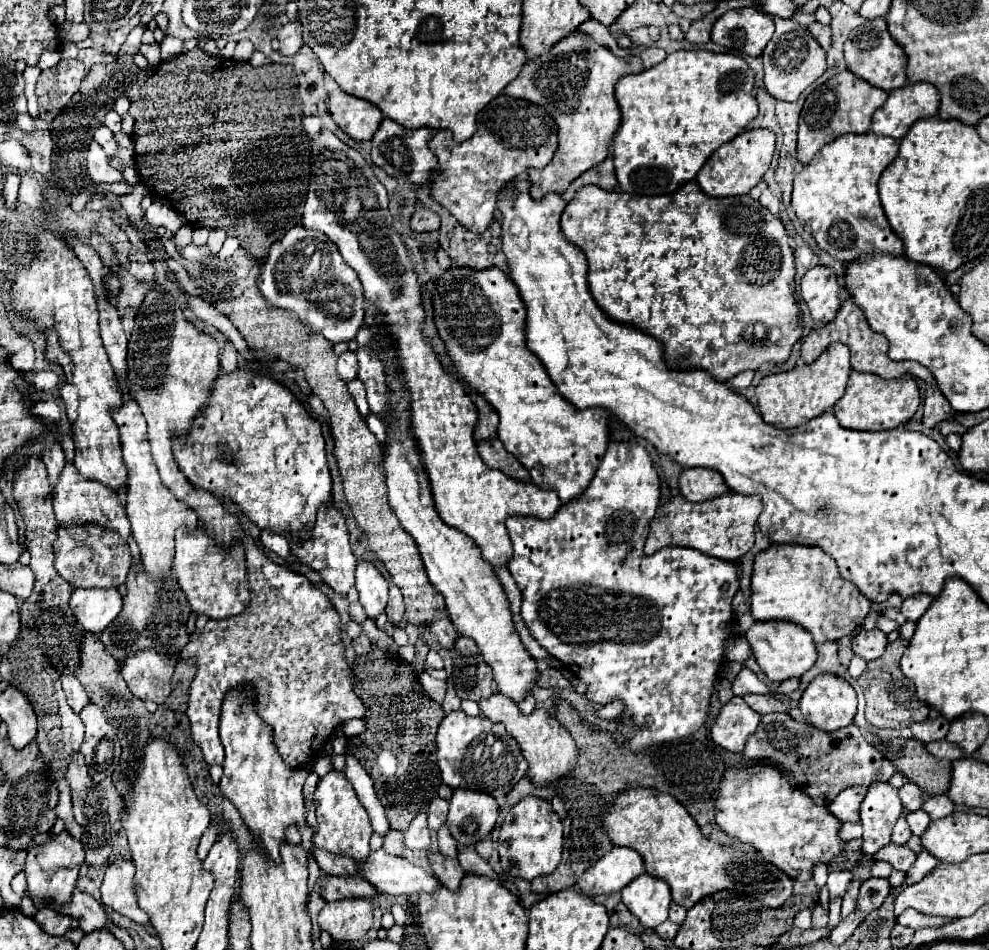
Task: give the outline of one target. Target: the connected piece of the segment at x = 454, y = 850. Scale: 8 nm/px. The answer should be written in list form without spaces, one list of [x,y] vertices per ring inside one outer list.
[[[442,826],[438,830],[438,848],[446,858],[456,858],[458,856],[458,846],[456,846],[456,842],[450,836],[450,830],[446,826]]]

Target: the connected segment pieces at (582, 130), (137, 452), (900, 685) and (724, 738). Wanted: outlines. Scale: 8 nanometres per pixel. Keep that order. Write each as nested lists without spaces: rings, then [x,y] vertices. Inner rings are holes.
[[[574,30],[574,34],[562,38],[562,42],[556,42],[546,54],[542,54],[542,58],[526,60],[516,80],[504,88],[504,94],[542,106],[558,126],[558,148],[554,158],[546,168],[536,170],[538,178],[530,178],[532,198],[542,198],[548,192],[562,194],[574,178],[606,160],[608,148],[612,146],[612,138],[622,120],[614,94],[616,82],[624,74],[642,70],[644,66],[638,58],[618,58],[608,46],[598,44],[590,34],[580,30]]]
[[[130,396],[120,410],[114,410],[114,422],[120,428],[120,444],[122,444],[122,456],[130,470],[130,482],[128,482],[128,520],[132,524],[132,536],[140,548],[142,566],[152,578],[162,578],[172,568],[174,558],[174,532],[182,526],[188,528],[188,532],[194,532],[198,526],[198,516],[192,508],[188,508],[184,502],[176,500],[170,490],[162,484],[158,476],[158,468],[150,456],[150,444],[146,438],[146,420],[134,400]]]
[[[904,640],[890,642],[886,646],[882,658],[868,662],[866,670],[858,678],[858,686],[862,688],[864,698],[866,698],[866,720],[868,720],[868,724],[872,724],[876,728],[900,730],[904,726],[910,726],[914,722],[924,722],[928,718],[930,708],[924,702],[918,702],[914,684],[908,682],[908,678],[900,670],[900,658],[902,658],[906,646],[908,644]]]
[[[732,696],[720,710],[710,734],[716,744],[728,752],[744,752],[746,738],[758,730],[762,714],[752,710],[740,696]]]

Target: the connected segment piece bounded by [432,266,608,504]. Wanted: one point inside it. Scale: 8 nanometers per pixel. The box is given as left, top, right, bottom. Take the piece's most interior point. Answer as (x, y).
(478, 315)

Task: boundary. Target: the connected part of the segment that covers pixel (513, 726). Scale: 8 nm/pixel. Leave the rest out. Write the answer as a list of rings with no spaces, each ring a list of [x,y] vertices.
[[[494,694],[486,700],[480,700],[480,710],[486,718],[492,722],[502,722],[506,726],[506,732],[520,744],[522,756],[528,762],[528,778],[532,786],[548,786],[556,784],[560,778],[568,776],[570,770],[576,768],[578,762],[578,748],[572,740],[572,736],[564,730],[564,726],[558,724],[558,720],[550,718],[544,710],[534,710],[530,716],[524,716],[518,706],[510,700],[504,698],[502,694]]]

